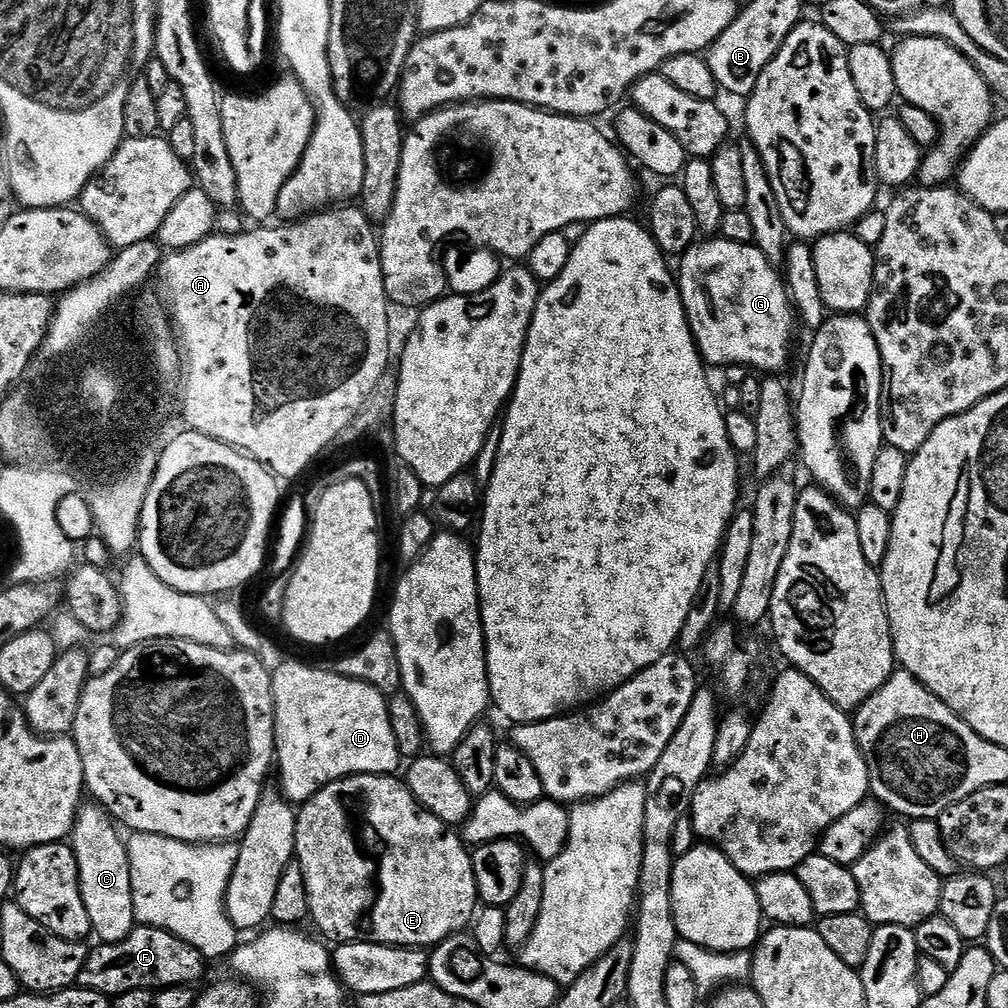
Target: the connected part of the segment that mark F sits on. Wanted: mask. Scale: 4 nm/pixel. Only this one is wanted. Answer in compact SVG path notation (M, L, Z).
M137 926L125 940L117 944L100 944L89 953L88 960L84 964L84 969L80 975L79 987L89 988L95 992L101 992L104 996L115 998L126 994L130 990L142 990L151 988L153 990L163 990L165 988L183 988L195 985L195 980L200 980L204 976L204 964L206 958L190 942L178 938L161 928L151 926Z

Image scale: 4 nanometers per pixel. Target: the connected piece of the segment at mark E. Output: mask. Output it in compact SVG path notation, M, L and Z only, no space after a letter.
M395 775L386 776L348 776L344 780L335 780L318 794L304 801L297 815L297 838L295 859L301 864L302 877L305 878L306 894L309 898L311 922L320 927L321 937L329 936L335 942L363 942L366 944L394 944L398 948L431 949L441 944L446 938L465 931L473 923L477 915L478 897L476 895L476 879L472 865L472 852L466 847L465 841L456 836L449 825L443 824L434 814L423 808L408 789L407 783Z

